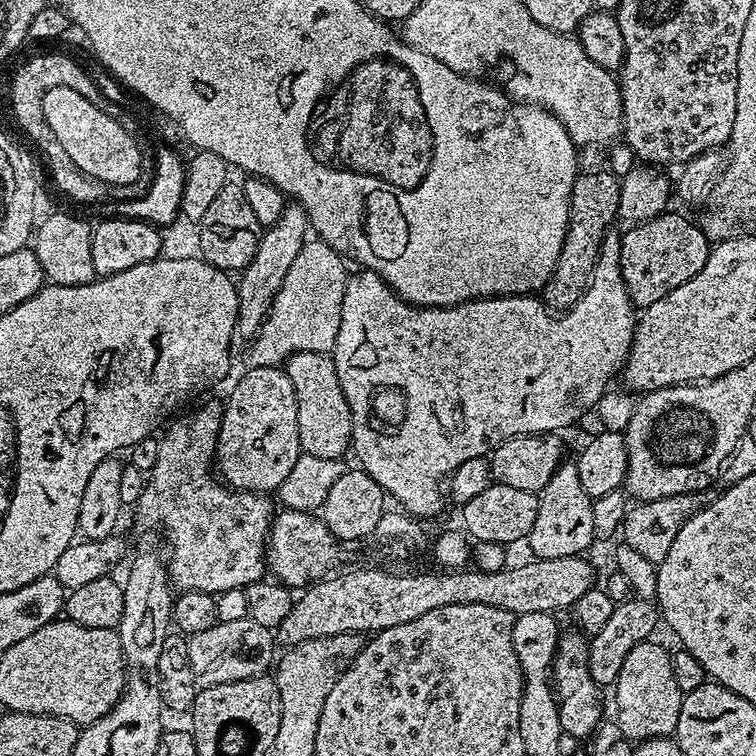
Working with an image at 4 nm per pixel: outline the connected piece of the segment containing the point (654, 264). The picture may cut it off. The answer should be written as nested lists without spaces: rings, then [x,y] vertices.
[[[665,210],[649,220],[631,225],[628,233],[620,236],[620,269],[622,282],[637,309],[648,308],[658,298],[666,298],[670,290],[678,290],[682,282],[690,282],[702,266],[710,251],[710,241],[703,227],[672,210]]]

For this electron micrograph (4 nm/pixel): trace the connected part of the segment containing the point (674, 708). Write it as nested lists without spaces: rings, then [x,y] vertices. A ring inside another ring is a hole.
[[[646,639],[630,650],[614,685],[616,728],[628,742],[671,737],[678,726],[678,714],[682,710],[684,693],[678,690],[678,682],[674,682],[674,666],[669,649],[652,643],[651,639]]]

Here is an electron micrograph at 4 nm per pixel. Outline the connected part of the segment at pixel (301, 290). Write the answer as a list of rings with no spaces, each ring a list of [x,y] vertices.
[[[321,240],[305,241],[298,257],[287,271],[267,318],[246,354],[251,368],[272,368],[283,365],[295,353],[329,353],[337,340],[341,325],[342,297],[348,281],[348,269],[340,253]]]

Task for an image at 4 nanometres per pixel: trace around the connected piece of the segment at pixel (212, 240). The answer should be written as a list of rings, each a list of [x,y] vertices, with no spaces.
[[[229,182],[226,187],[220,191],[218,198],[214,198],[214,202],[206,210],[204,219],[199,225],[200,227],[200,256],[208,264],[220,268],[223,272],[229,274],[239,273],[254,258],[254,254],[258,250],[258,242],[262,235],[262,226],[254,218],[254,210],[250,206],[250,202],[246,202],[246,194],[243,187],[239,183]]]

